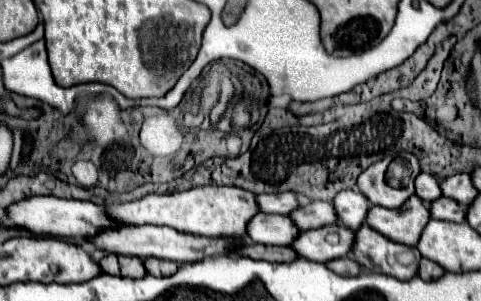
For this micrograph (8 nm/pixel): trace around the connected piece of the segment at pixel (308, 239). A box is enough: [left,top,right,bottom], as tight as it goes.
[293,224,355,262]

